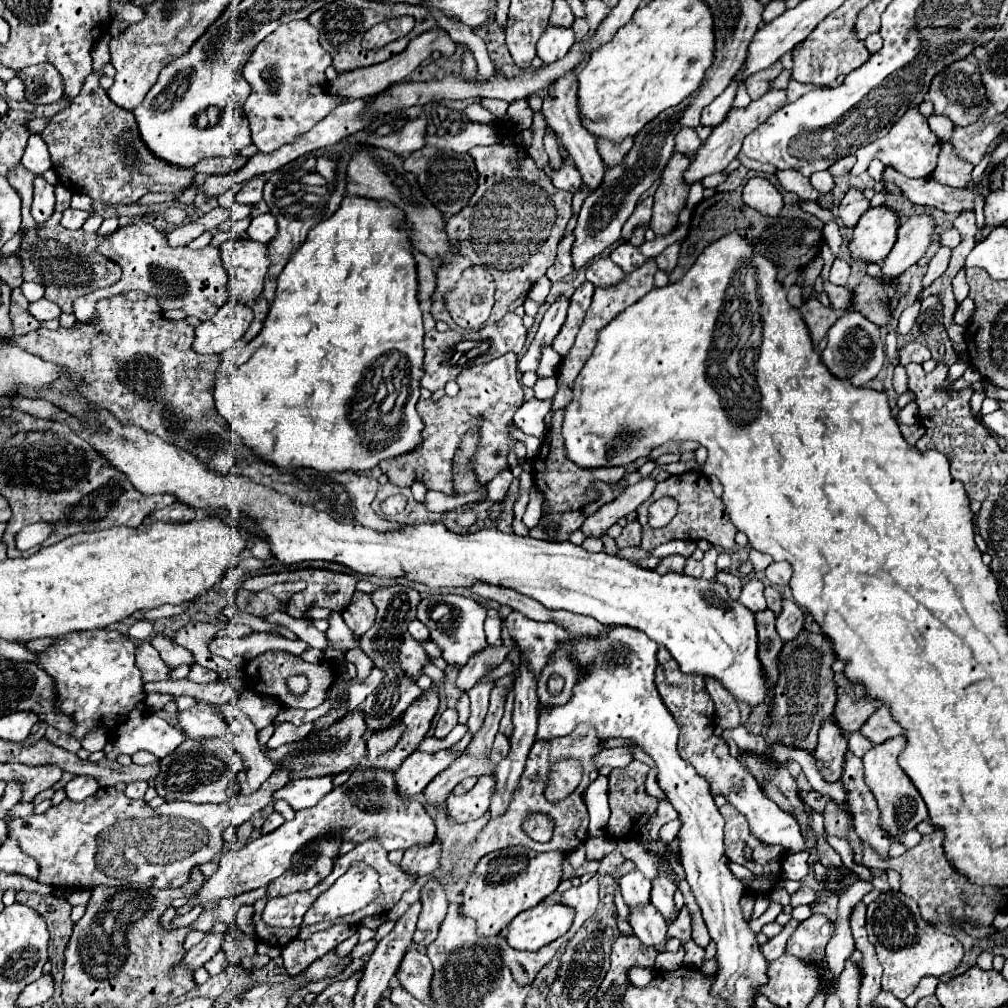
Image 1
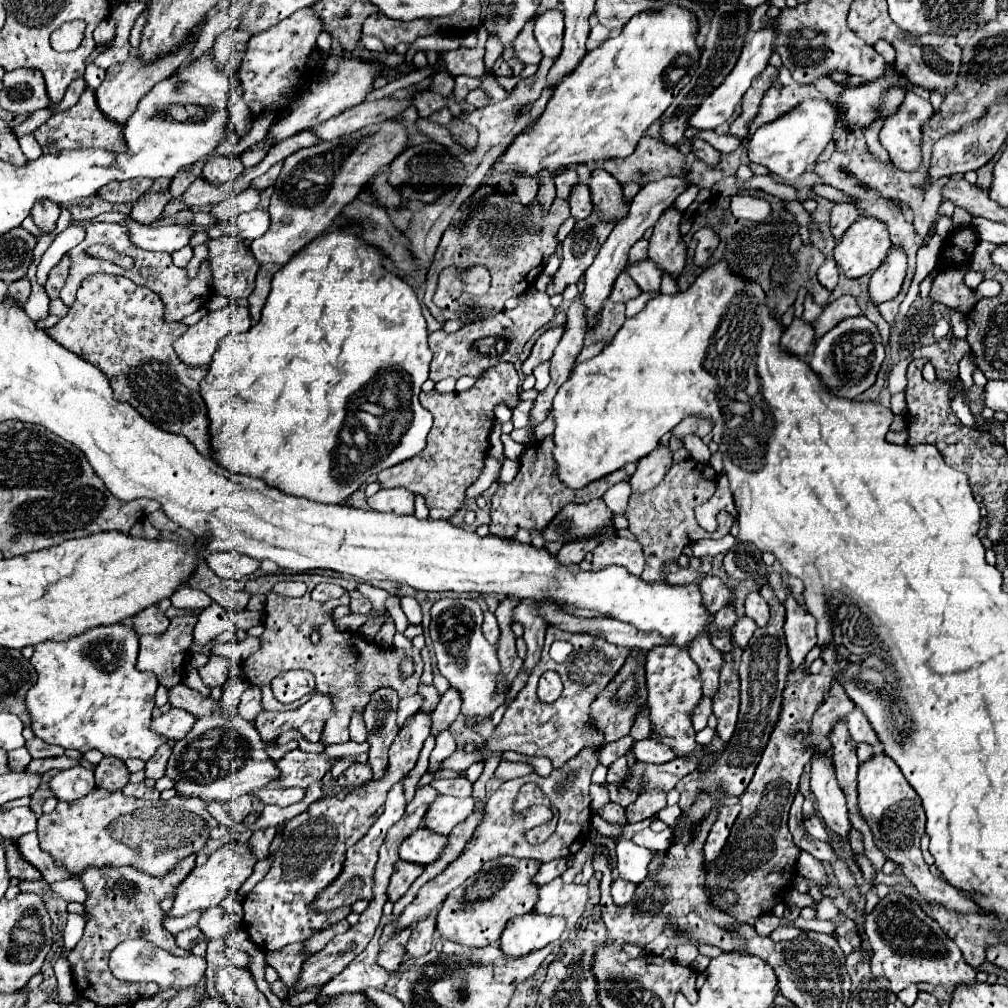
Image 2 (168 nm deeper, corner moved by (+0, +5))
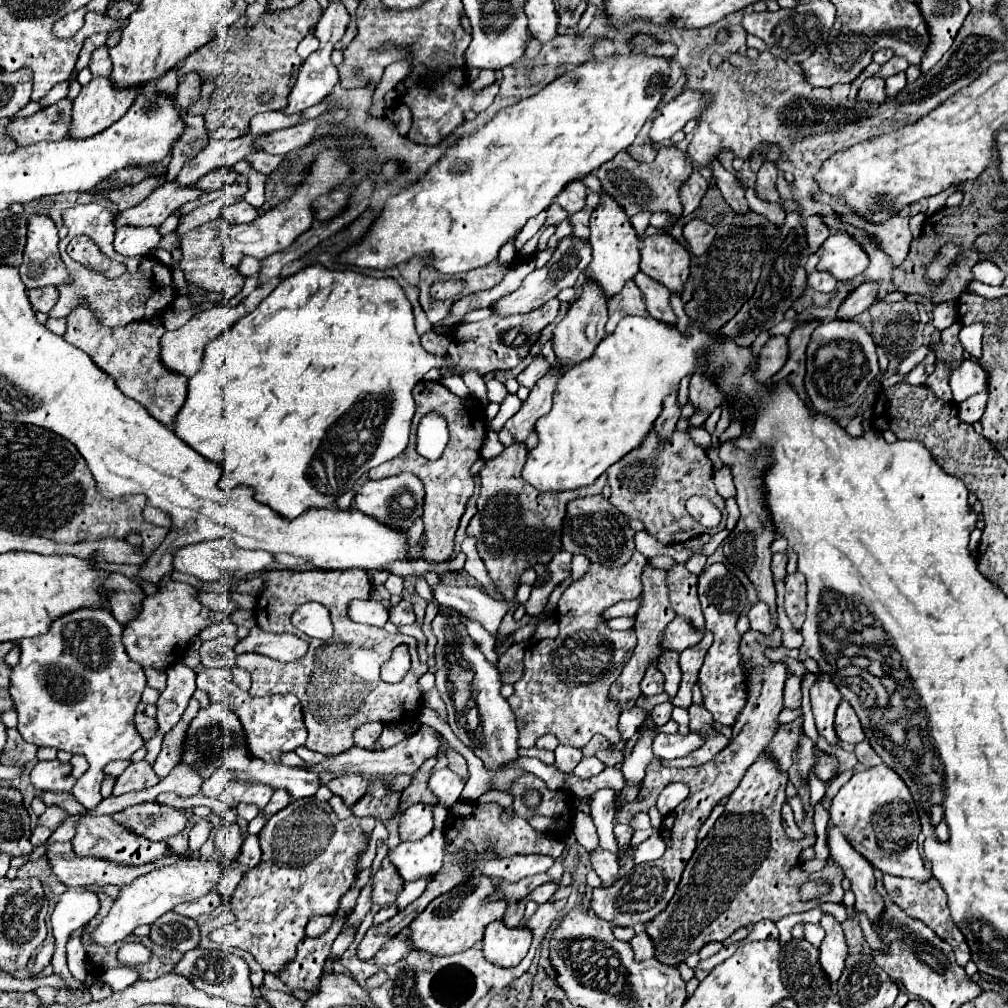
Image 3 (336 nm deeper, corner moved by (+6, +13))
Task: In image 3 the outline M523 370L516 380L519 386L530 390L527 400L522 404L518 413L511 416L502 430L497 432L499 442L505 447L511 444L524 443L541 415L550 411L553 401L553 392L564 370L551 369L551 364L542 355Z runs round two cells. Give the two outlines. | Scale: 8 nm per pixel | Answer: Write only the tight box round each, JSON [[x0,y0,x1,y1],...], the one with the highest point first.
[[516,355,551,391],[497,369,564,447]]

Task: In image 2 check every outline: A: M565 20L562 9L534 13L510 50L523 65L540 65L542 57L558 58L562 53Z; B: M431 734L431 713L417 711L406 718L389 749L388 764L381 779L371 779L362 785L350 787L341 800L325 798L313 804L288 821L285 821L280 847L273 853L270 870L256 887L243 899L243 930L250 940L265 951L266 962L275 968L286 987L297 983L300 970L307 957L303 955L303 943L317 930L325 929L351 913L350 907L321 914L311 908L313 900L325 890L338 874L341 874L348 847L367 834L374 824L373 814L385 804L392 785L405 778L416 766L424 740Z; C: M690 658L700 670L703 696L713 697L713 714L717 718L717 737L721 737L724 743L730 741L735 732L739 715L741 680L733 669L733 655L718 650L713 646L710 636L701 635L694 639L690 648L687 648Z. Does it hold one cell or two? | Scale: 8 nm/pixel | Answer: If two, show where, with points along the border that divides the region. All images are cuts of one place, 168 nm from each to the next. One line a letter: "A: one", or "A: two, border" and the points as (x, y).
A: two, border (539, 12), (532, 32), (543, 56)
B: two, border (302, 943), (291, 942), (281, 948), (266, 952)
C: two, border (725, 653), (724, 661), (721, 665), (717, 692), (712, 696)

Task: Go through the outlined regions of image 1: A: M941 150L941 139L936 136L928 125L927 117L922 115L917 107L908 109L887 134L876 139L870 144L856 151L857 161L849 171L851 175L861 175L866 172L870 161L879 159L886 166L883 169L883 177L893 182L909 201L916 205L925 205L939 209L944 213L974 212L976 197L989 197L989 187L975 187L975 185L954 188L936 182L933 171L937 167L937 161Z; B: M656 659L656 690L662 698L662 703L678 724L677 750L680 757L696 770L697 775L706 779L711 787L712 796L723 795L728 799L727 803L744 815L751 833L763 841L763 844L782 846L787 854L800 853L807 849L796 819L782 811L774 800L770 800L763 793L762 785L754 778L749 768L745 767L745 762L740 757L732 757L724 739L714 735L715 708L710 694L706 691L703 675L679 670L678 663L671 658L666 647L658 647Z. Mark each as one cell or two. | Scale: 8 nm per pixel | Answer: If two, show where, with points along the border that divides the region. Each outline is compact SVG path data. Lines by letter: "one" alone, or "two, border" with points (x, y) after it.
A: two, border (886, 167), (893, 167), (899, 173), (914, 178), (932, 176)
B: one

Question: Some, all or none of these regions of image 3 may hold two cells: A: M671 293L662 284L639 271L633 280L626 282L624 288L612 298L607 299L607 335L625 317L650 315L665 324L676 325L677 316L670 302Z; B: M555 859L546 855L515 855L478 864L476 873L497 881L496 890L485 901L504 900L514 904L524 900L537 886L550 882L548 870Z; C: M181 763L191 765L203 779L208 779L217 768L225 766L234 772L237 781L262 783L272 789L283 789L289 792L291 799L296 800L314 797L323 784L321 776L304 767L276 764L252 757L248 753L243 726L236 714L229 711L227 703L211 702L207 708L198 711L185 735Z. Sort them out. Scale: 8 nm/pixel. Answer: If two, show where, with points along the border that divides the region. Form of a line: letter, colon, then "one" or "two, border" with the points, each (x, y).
A: two, border (632, 281), (642, 294), (647, 314)
B: two, border (547, 873), (539, 872), (526, 875), (513, 882), (504, 879), (497, 881)
C: one

